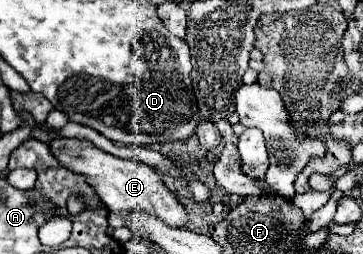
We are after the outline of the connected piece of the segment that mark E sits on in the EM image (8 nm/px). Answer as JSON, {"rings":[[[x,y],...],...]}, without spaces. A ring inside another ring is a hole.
{"rings":[[[54,138],[50,144],[50,150],[60,160],[62,166],[78,174],[84,174],[88,184],[94,186],[94,190],[98,192],[100,200],[108,206],[108,210],[114,210],[114,214],[108,218],[108,224],[112,228],[122,226],[122,214],[126,214],[126,210],[140,210],[146,214],[154,214],[156,218],[162,218],[166,226],[178,226],[182,230],[188,230],[190,220],[188,220],[184,206],[178,202],[174,192],[166,188],[166,184],[148,164],[140,160],[116,158],[92,146],[90,142],[76,140],[76,138]]]}

